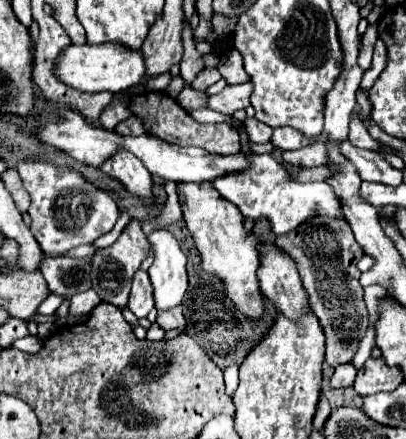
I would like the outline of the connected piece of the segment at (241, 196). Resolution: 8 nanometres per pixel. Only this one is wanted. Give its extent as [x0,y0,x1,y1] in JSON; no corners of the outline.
[213,137,343,235]

